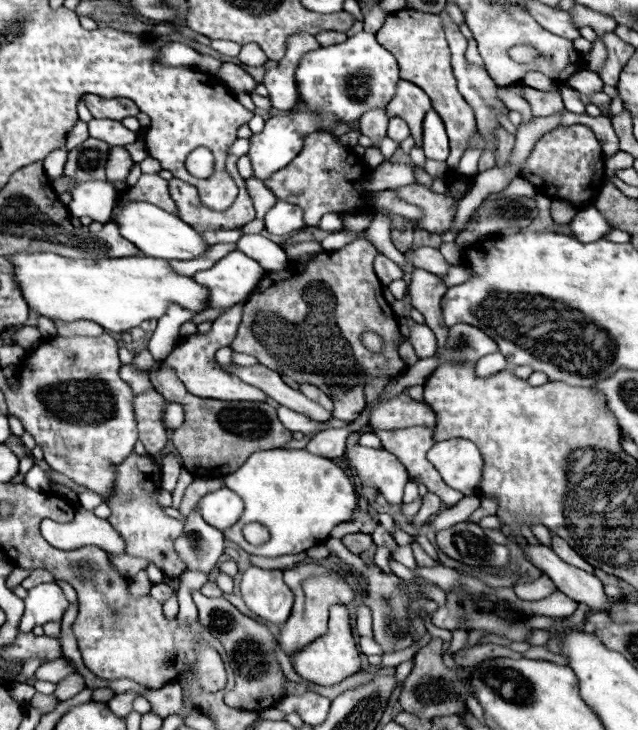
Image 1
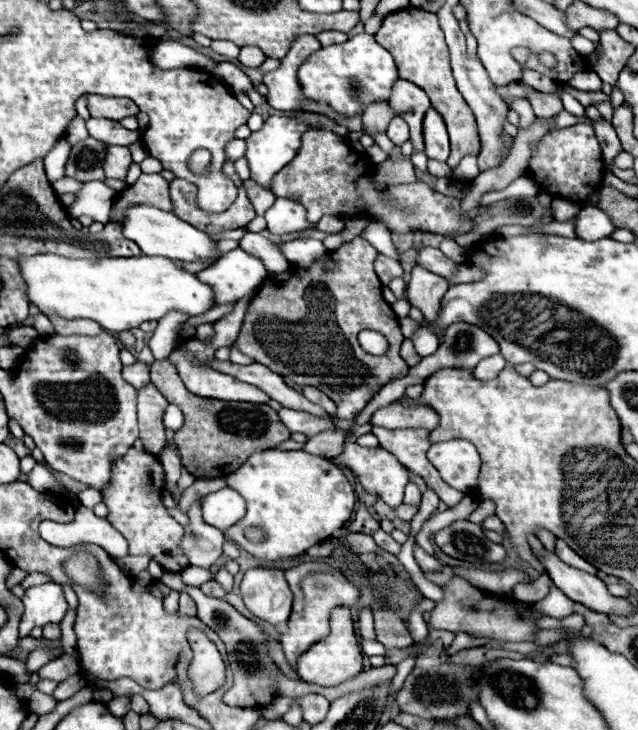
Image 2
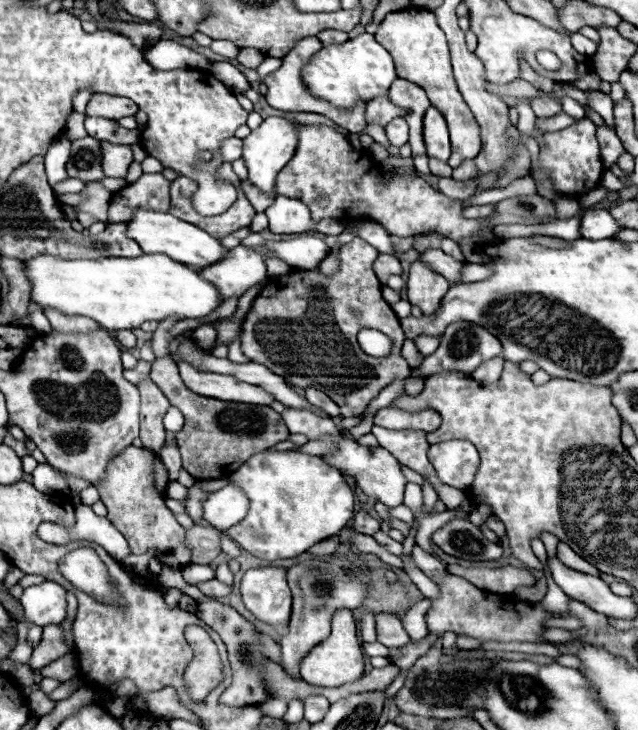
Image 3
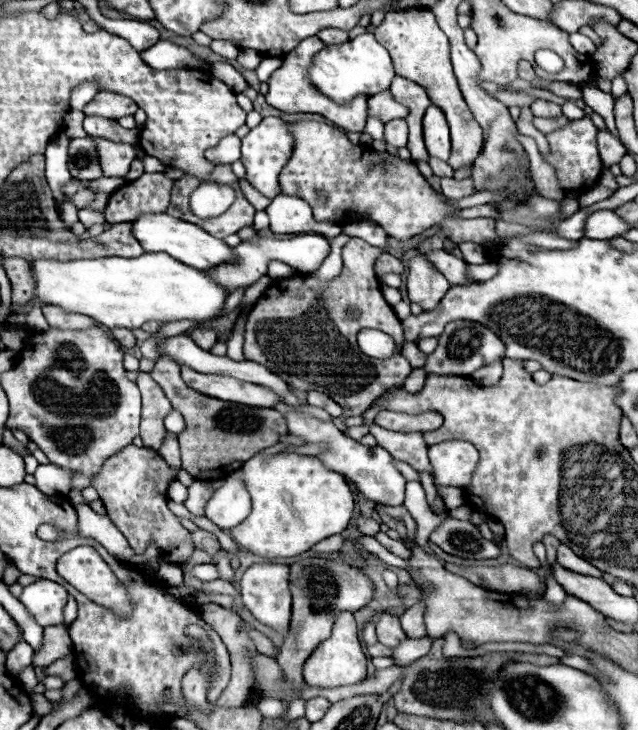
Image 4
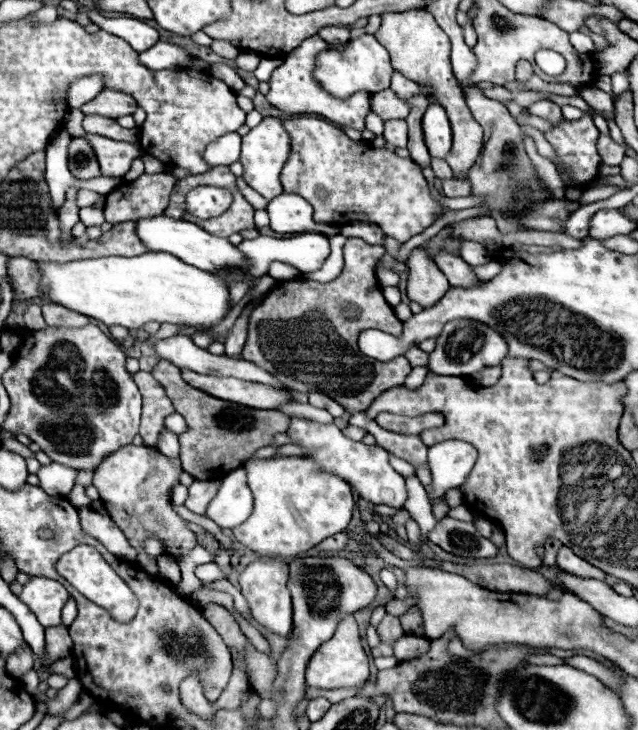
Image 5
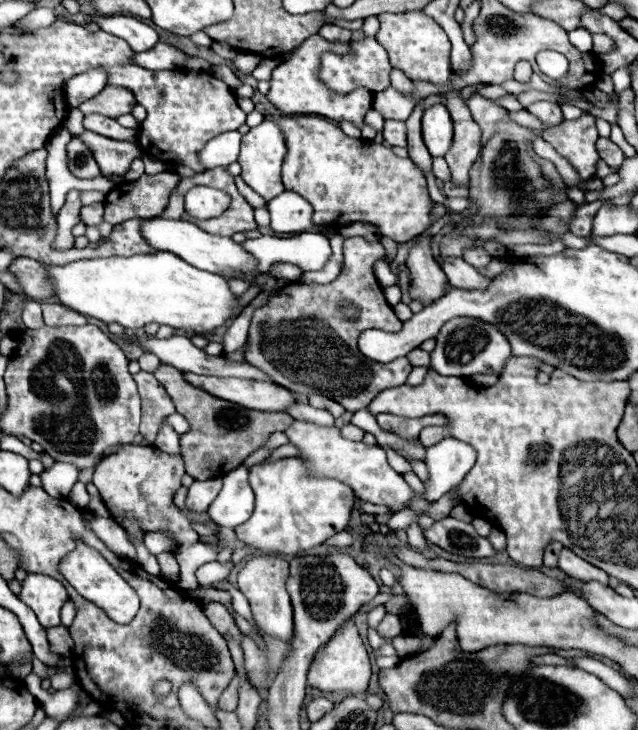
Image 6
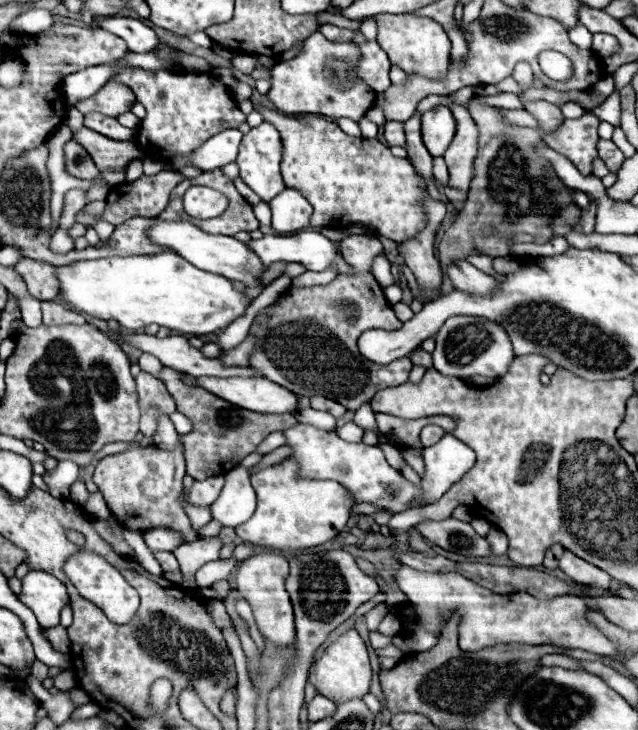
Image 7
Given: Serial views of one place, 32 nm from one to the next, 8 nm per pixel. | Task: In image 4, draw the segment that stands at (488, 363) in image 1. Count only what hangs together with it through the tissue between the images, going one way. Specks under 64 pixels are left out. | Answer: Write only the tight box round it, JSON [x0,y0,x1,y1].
[472,362,502,386]

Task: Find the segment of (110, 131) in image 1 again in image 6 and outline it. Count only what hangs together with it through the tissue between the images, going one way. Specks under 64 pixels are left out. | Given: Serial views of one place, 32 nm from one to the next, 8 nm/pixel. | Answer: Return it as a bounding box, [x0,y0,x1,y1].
[84,114,138,142]

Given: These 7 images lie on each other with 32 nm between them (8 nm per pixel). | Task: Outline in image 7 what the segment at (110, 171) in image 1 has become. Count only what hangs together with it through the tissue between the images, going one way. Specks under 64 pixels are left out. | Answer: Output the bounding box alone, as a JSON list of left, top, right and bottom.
[74,128,140,170]

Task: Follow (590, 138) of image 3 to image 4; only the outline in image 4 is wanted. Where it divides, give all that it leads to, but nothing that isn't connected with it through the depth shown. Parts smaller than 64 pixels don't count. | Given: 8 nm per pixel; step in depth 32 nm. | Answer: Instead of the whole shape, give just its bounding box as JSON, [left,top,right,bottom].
[546,116,602,192]

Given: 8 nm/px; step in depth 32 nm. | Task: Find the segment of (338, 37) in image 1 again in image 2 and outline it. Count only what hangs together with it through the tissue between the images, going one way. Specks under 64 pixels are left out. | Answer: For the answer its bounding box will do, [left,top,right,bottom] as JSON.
[316,30,348,46]

